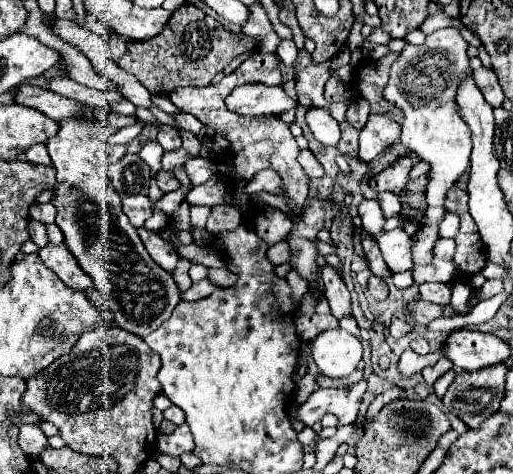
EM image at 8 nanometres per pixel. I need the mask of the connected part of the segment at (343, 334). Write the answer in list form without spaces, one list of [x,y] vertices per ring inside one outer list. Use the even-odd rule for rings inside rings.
[[[342,328],[324,330],[312,342],[312,358],[318,370],[330,378],[344,378],[362,360],[362,344]]]

